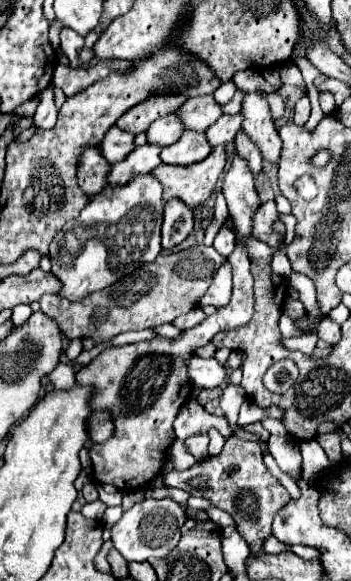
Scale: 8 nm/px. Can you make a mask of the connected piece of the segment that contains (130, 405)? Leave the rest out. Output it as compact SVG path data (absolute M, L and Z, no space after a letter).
M237 155L225 175L223 195L227 199L229 215L237 233L235 251L227 257L227 261L233 265L231 301L225 307L219 307L197 327L187 329L177 339L155 337L151 341L105 349L89 363L89 367L77 373L77 381L81 385L95 387L91 409L107 409L115 419L113 437L105 443L91 445L89 451L93 461L93 479L97 483L111 483L117 489L125 491L145 487L159 475L167 459L167 451L177 439L173 431L173 421L177 419L181 403L185 403L185 397L189 397L191 393L191 385L187 381L187 359L197 347L207 345L211 337L219 331L233 331L247 325L247 321L251 321L255 313L251 259L247 259L247 237L251 237L251 221L261 201L247 163Z

